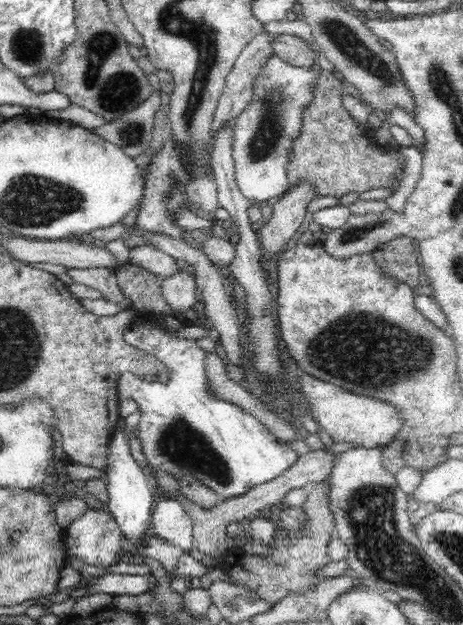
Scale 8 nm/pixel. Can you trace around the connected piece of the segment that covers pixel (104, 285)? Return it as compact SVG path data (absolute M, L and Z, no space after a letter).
M66 268L66 274L78 284L97 288L98 292L102 292L102 296L106 302L116 302L121 304L126 309L132 308L130 301L124 299L122 291L119 289L117 278L114 272L105 268Z

